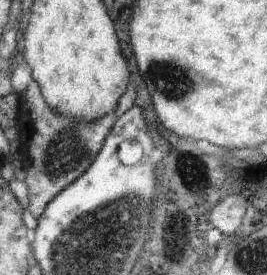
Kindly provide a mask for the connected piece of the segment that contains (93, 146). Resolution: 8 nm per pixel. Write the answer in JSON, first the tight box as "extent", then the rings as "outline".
{"extent":[18,80,136,218],"outline":[[[33,80],[28,85],[24,95],[19,97],[18,140],[20,162],[26,172],[23,182],[28,189],[28,201],[30,201],[27,210],[35,218],[44,213],[54,197],[90,168],[114,123],[134,106],[136,95],[135,89],[129,87],[124,91],[124,95],[120,95],[118,105],[112,113],[98,117],[96,121],[80,121],[80,119],[72,120],[72,117],[54,113],[44,100],[37,83]]]}

